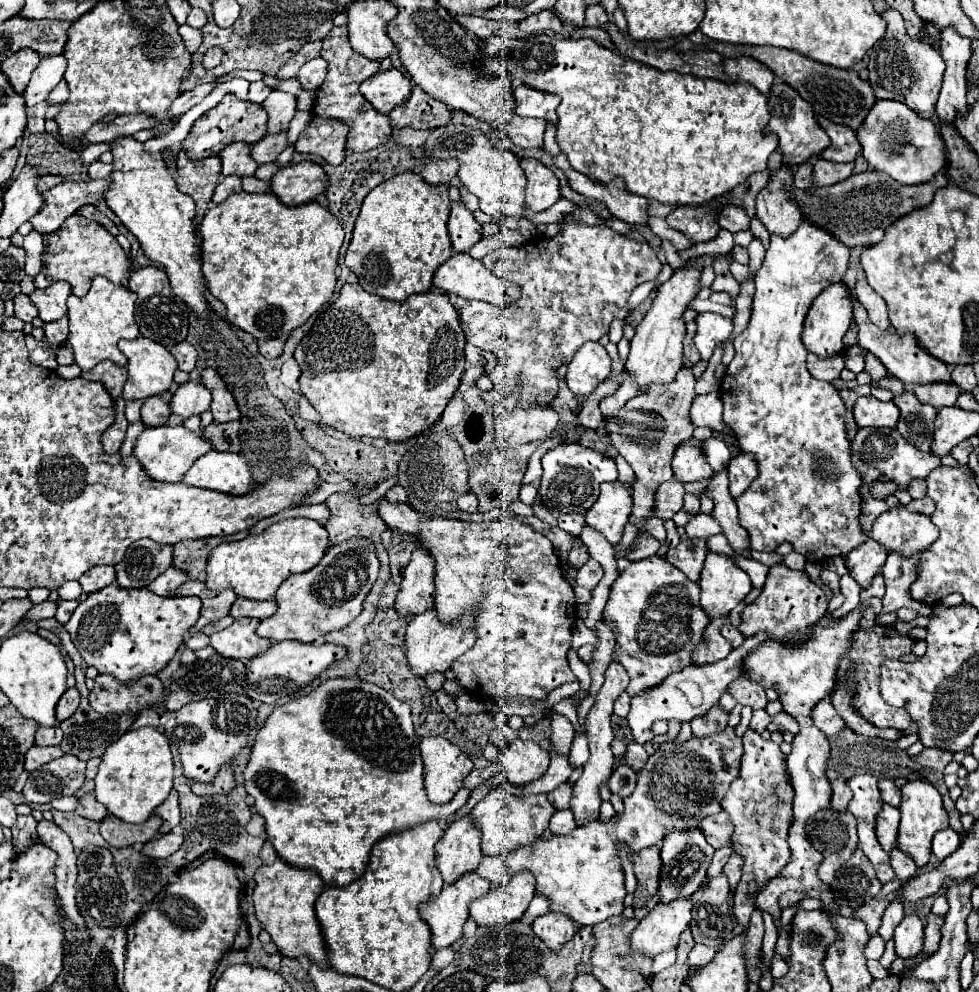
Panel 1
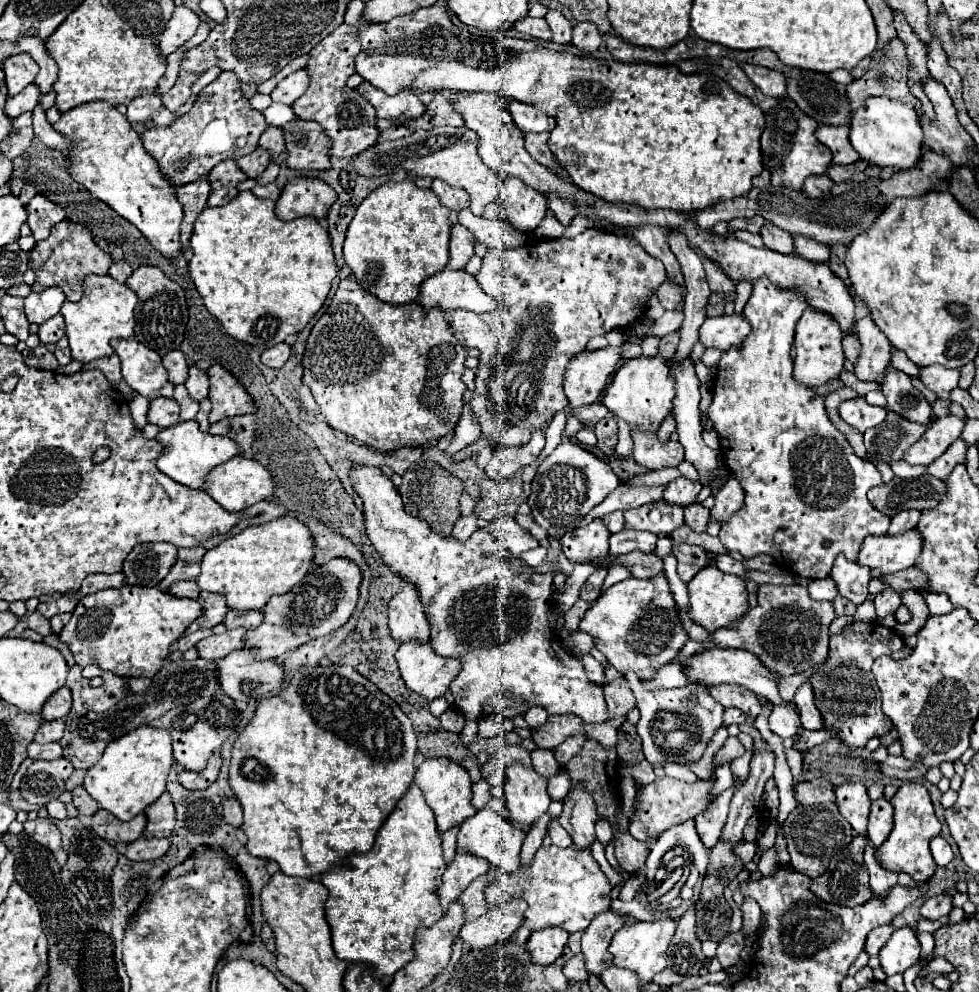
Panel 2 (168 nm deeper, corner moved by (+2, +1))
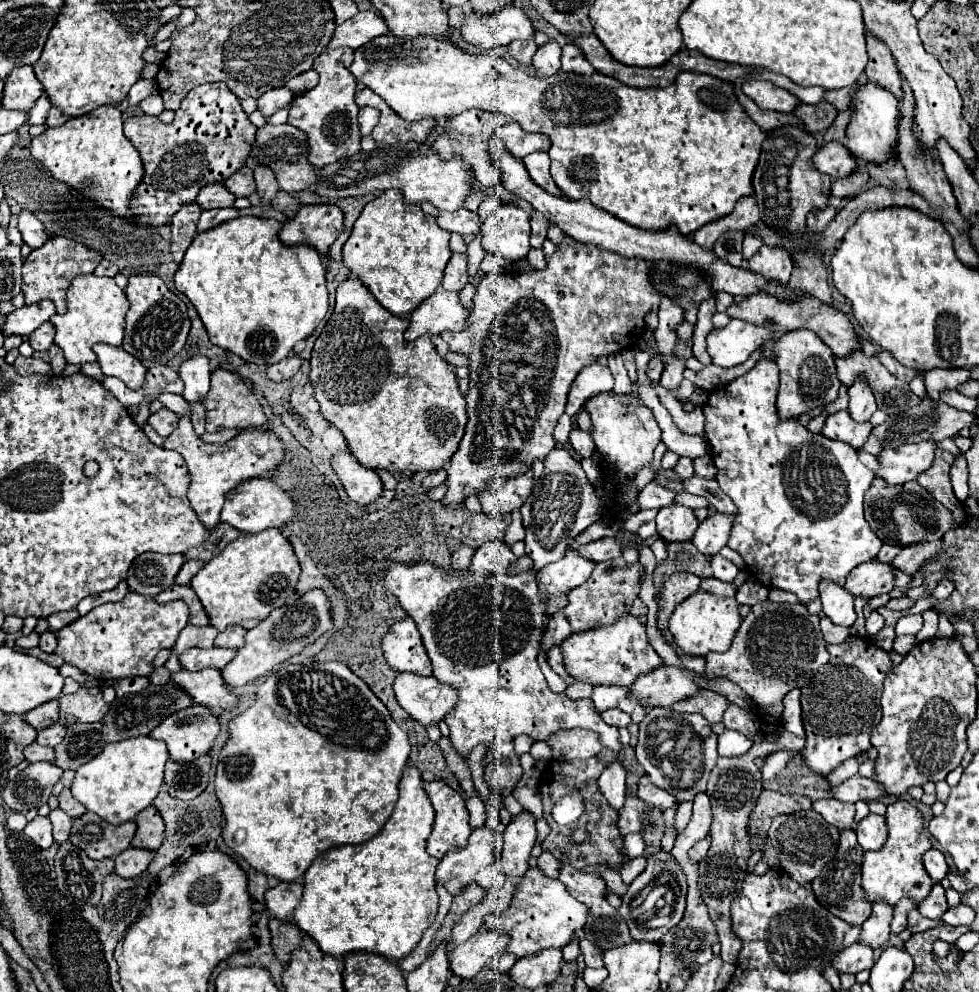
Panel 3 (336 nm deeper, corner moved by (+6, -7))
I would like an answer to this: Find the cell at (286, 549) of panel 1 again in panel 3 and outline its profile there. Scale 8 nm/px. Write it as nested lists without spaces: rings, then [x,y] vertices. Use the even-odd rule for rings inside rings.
[[[270,528],[258,534],[242,534],[238,540],[230,542],[218,556],[214,556],[214,560],[204,564],[190,586],[208,612],[210,624],[220,632],[230,624],[250,630],[258,626],[270,610],[288,602],[296,590],[298,576],[300,564],[290,540],[284,538],[278,528]]]

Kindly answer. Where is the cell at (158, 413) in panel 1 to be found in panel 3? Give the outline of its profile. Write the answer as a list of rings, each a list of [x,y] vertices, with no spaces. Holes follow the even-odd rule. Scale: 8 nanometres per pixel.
[[[162,408],[158,412],[154,412],[150,418],[148,418],[148,424],[162,436],[170,436],[174,432],[174,428],[178,426],[178,416],[174,412],[170,412],[168,408]]]

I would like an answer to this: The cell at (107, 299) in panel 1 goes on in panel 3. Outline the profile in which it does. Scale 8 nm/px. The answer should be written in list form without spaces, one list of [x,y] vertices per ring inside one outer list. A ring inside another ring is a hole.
[[[94,274],[76,276],[66,300],[68,300],[68,312],[62,316],[52,316],[50,322],[56,328],[54,340],[62,348],[68,364],[94,362],[96,356],[94,356],[92,346],[96,342],[104,342],[110,346],[122,346],[124,316],[130,308],[130,302],[126,300],[124,290],[118,288],[112,278],[100,278]]]

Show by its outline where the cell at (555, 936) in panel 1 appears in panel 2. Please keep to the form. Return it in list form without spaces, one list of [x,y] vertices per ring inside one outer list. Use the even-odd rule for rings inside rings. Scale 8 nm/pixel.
[[[544,928],[530,934],[526,948],[534,964],[548,966],[562,956],[566,942],[568,942],[568,934],[562,928]]]

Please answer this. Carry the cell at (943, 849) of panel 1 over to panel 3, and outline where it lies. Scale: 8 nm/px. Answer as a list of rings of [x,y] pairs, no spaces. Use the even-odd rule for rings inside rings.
[[[930,848],[930,850],[924,854],[922,860],[924,860],[926,872],[930,874],[930,878],[932,878],[934,882],[940,882],[940,880],[948,874],[948,864],[946,864],[946,858],[944,858],[944,854],[942,854],[940,850]]]

